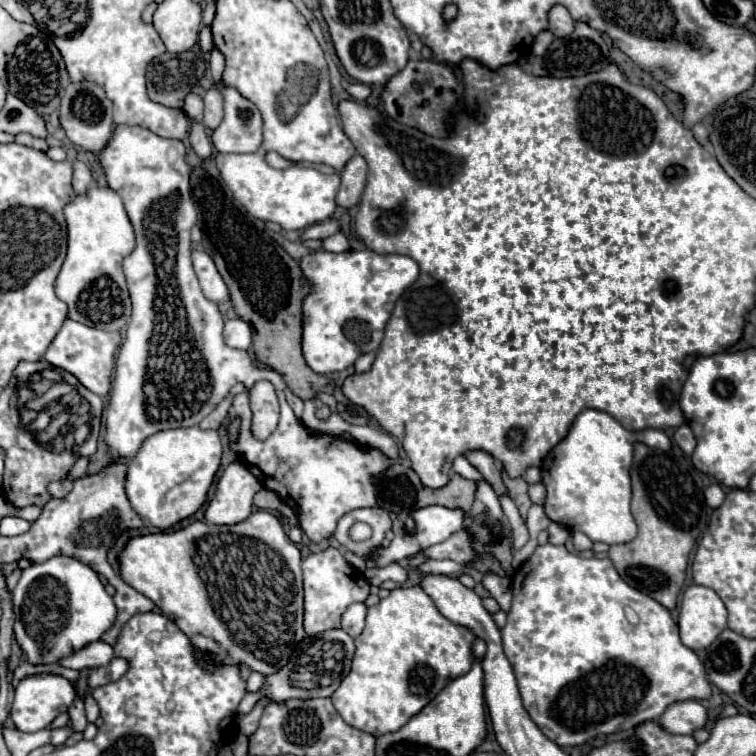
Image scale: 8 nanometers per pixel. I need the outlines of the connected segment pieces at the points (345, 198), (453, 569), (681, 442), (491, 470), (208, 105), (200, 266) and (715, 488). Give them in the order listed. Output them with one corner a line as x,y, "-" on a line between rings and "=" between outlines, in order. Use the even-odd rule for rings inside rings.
354,154
340,172
342,184
340,184
340,190
336,196
338,206
352,208
360,202
360,194
366,186
366,174
368,174
368,166
366,166
364,158
360,154
=
428,560
419,566
418,570
421,573
444,574
450,575
461,571
462,565
457,564
452,560
=
682,424
682,426
676,428
676,432
674,432
674,442
676,442
676,444
682,448
682,452
686,452
686,454
692,454
694,448
696,448
696,438
694,438
694,434
692,434
692,430
690,430
688,424
=
474,450
474,452
468,452
464,454
482,474
484,478
488,480
488,484
496,490
496,492
506,492
506,486
502,482
502,476
500,476
500,468
496,464
496,460
490,456
490,454
484,454
480,450
=
214,82
206,94
204,94
204,124
214,130
224,114
224,98
220,92
220,86
=
194,250
192,252
192,264
194,264
194,270
196,270
196,276
200,280
204,296
212,302
218,302
218,304
228,300
228,288
214,266
214,260
206,252
=
710,484
706,490
704,490
704,496
706,496
706,502
710,508
718,508
722,502
724,502
724,492
718,484

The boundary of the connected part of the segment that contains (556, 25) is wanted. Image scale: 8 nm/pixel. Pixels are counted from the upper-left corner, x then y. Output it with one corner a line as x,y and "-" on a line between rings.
552,6
550,14
548,14
548,22
550,22
548,30
558,38
570,36
576,26
576,20
570,16
570,12
564,6

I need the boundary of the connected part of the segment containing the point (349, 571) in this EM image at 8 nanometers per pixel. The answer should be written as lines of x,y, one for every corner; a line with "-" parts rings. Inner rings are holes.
326,548
318,554
310,554
302,562
304,572
304,630
308,636
316,636
326,630
340,628
340,616
354,602
364,602
370,594
370,584
362,572
352,568
340,550

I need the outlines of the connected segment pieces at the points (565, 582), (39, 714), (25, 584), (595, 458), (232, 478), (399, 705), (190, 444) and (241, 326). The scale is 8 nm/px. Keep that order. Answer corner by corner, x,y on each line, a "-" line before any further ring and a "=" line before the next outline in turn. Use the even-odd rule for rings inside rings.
542,544
534,550
534,554
516,570
512,578
512,608
508,612
508,622
502,630
502,642
504,642
504,654
512,664
518,690
524,702
526,712
532,716
536,726
542,730
544,736
548,736
552,742
556,742
560,748
572,748
572,746
582,746
586,740
598,736
598,734
612,734
620,730
634,730
638,724
646,720
656,720
664,714
664,710
682,700
706,700
712,696
712,684
704,672
704,664
700,658
686,648
680,638
678,638
678,626
672,620
670,612
658,604
654,598
642,594
640,590
628,586
618,574
616,568
612,566
610,558
584,558
580,554
572,554
566,546
556,546
556,544
=
44,676
44,678
24,678
20,680
20,684
16,686
16,696
12,702
12,710
10,710
10,718
14,722
14,726
22,732
38,732
42,728
46,728
58,714
66,712
72,702
78,698
76,688
72,686
70,680
62,678
62,676
=
54,556
42,564
30,564
22,574
12,590
12,606
14,606
14,636
24,654
24,658
34,666
46,666
60,662
62,658
82,650
90,642
102,638
102,634
114,624
116,620
116,606
112,596
104,590
98,574
70,556
=
602,410
580,412
568,436
542,464
542,482
546,486
544,510
548,518
572,532
584,532
592,542
622,544
634,540
636,520
630,512
630,466
636,442
664,452
670,450
670,438
662,430
630,432
=
232,462
216,482
216,494
206,510
212,524
236,524
252,514
252,498
262,490
256,476
240,462
=
420,586
394,588
388,598
380,600
376,606
368,608
366,628
354,638
356,652
352,658
352,668
332,694
332,704
342,716
342,720
362,732
372,736
384,736
400,730
410,718
414,718
450,680
466,674
474,662
472,644
476,636
470,628
460,626
444,618
430,596
=
178,428
146,438
138,454
130,460
126,474
126,494
136,514
160,530
196,514
208,500
210,486
220,468
222,442
216,430
=
234,318
234,320
226,320
224,326
224,342
230,348
238,348
238,350
248,350
250,342
252,342
252,328
248,322

